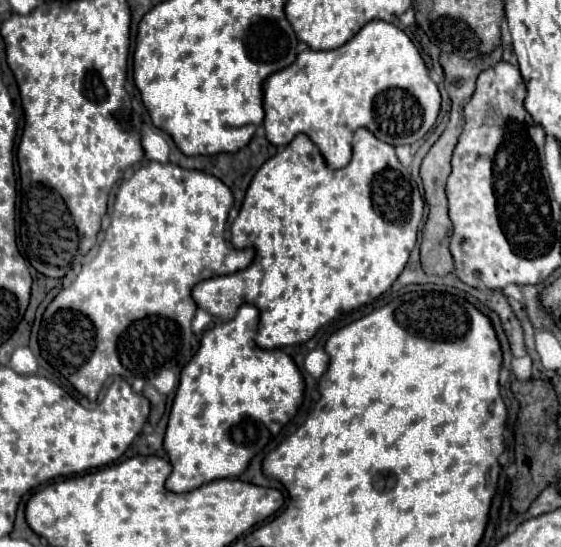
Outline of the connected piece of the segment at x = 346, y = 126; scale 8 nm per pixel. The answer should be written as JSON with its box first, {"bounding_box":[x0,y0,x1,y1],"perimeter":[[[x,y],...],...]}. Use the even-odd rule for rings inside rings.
{"bounding_box":[264,21,442,169],"perimeter":[[[386,21],[366,23],[348,43],[332,51],[306,49],[296,57],[296,63],[270,75],[264,81],[264,129],[266,139],[280,147],[288,145],[298,133],[308,135],[322,151],[328,167],[342,169],[352,157],[352,135],[356,129],[370,129],[380,141],[398,145],[412,145],[422,139],[438,119],[442,105],[440,91],[430,79],[422,55],[410,41],[410,37]]]}

